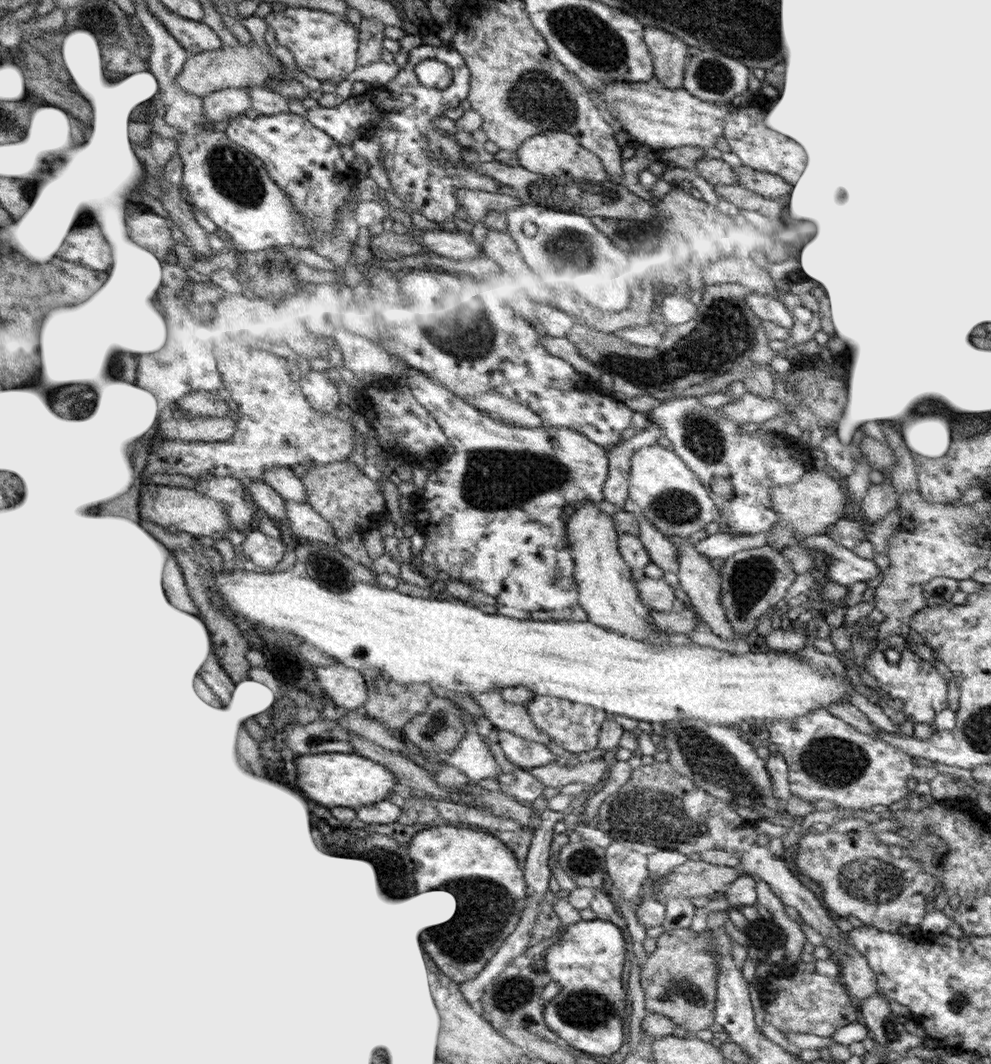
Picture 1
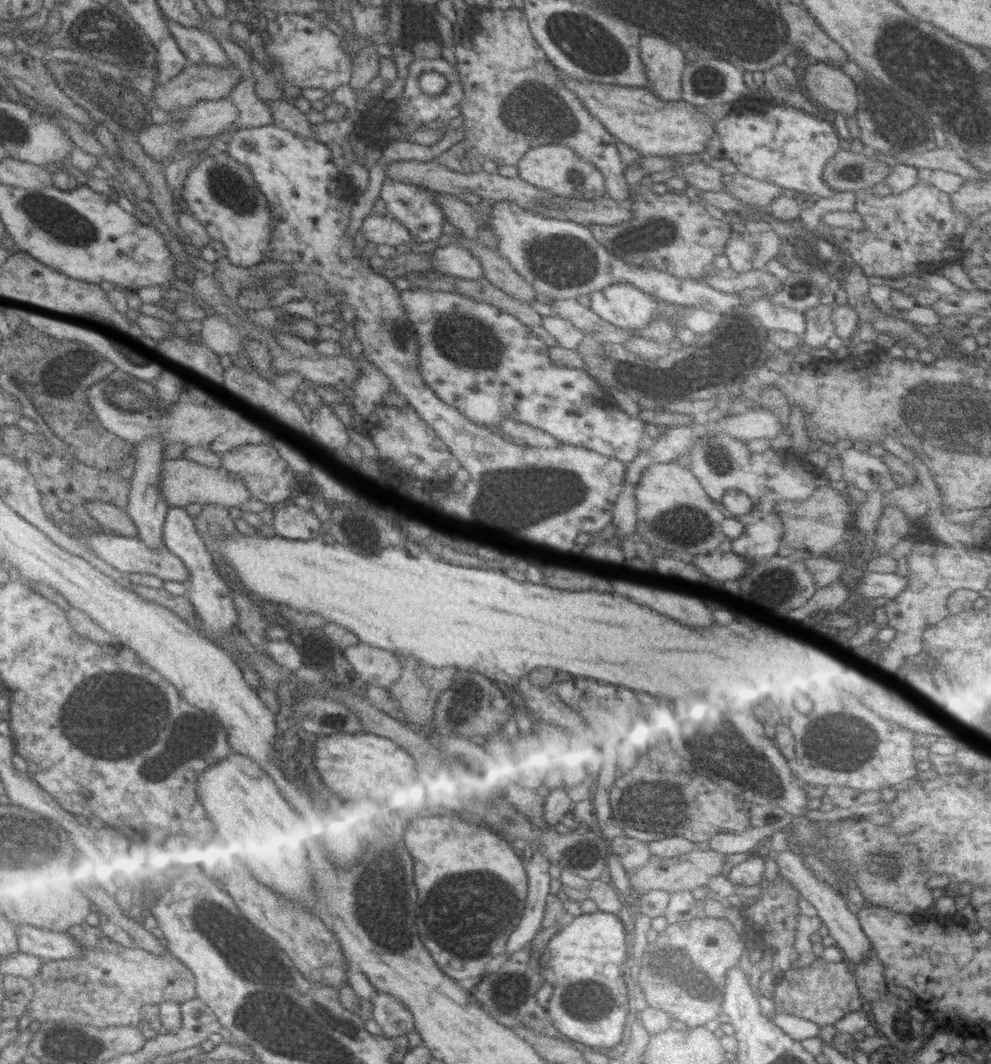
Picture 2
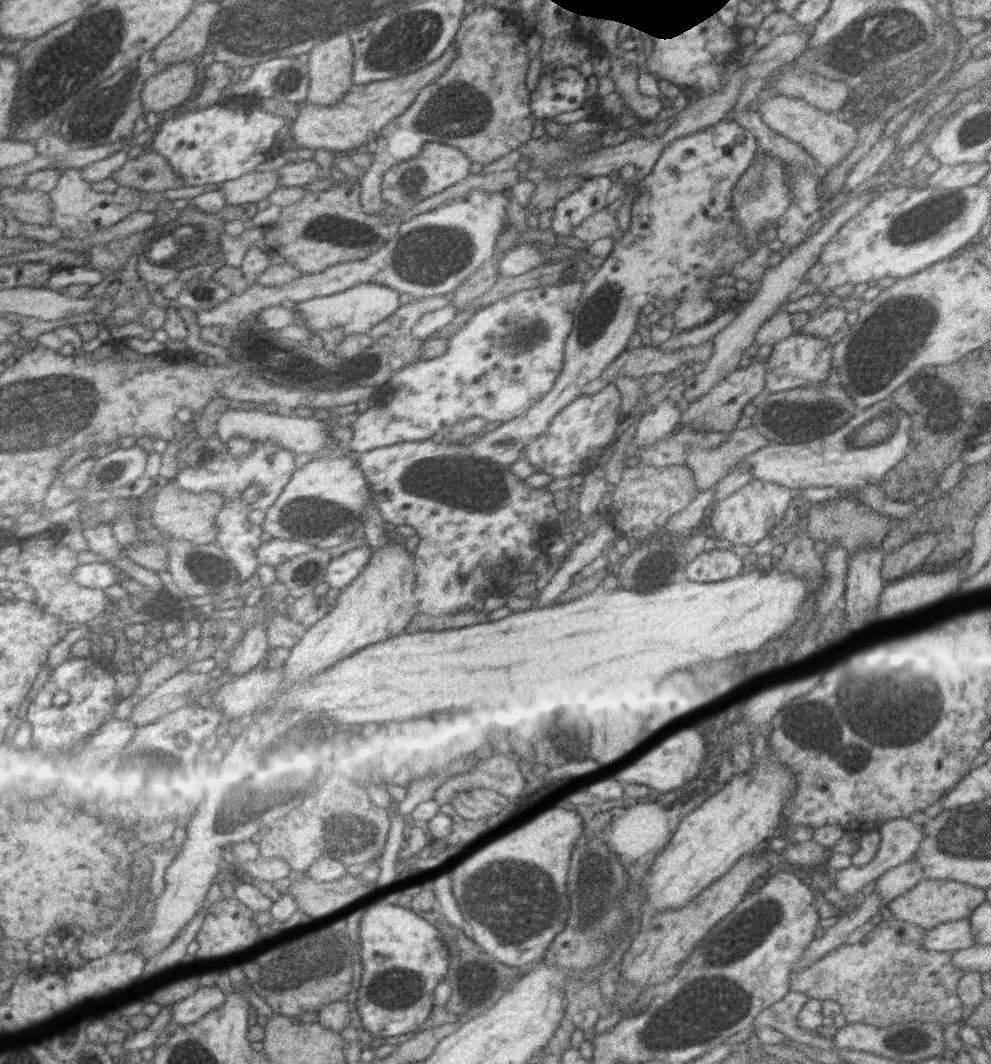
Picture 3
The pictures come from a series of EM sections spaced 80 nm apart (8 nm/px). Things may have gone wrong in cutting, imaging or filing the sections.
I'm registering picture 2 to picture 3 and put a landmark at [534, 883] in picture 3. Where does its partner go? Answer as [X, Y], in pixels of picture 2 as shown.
[447, 898]

